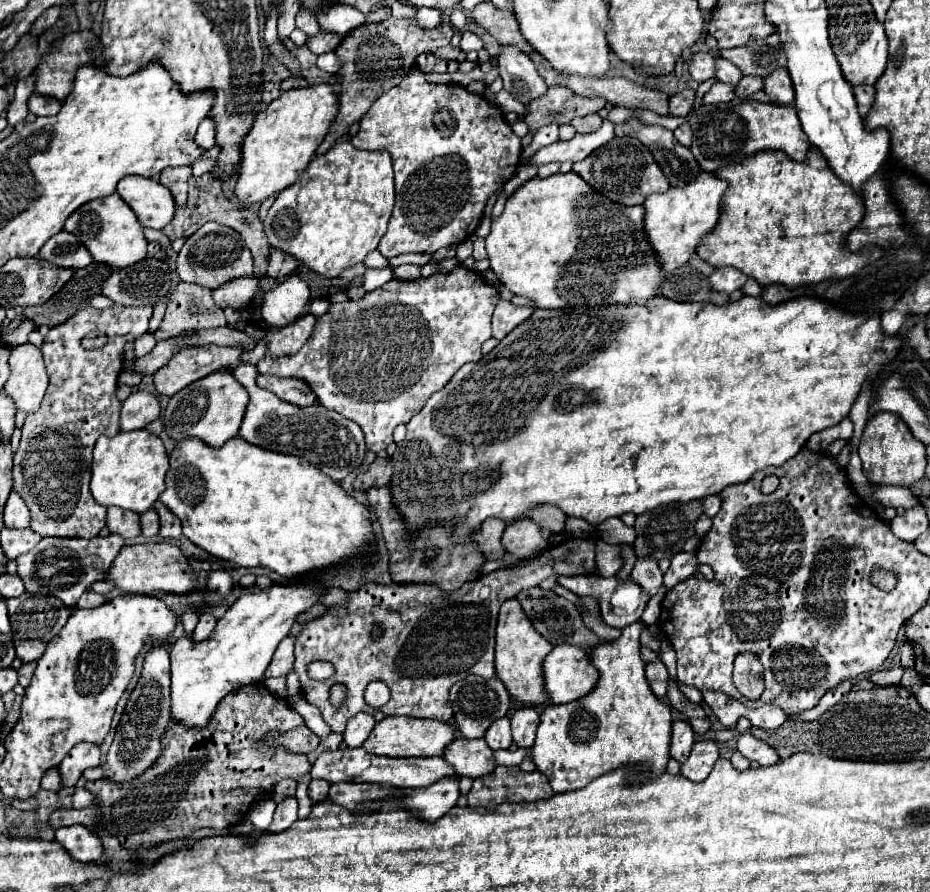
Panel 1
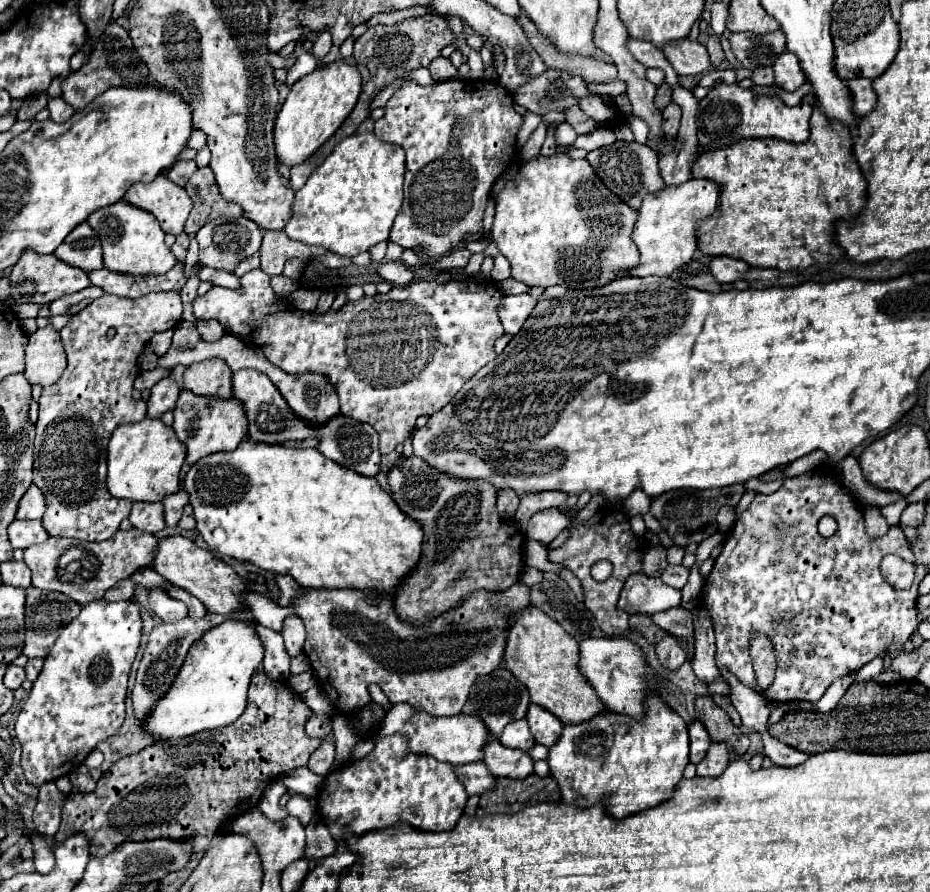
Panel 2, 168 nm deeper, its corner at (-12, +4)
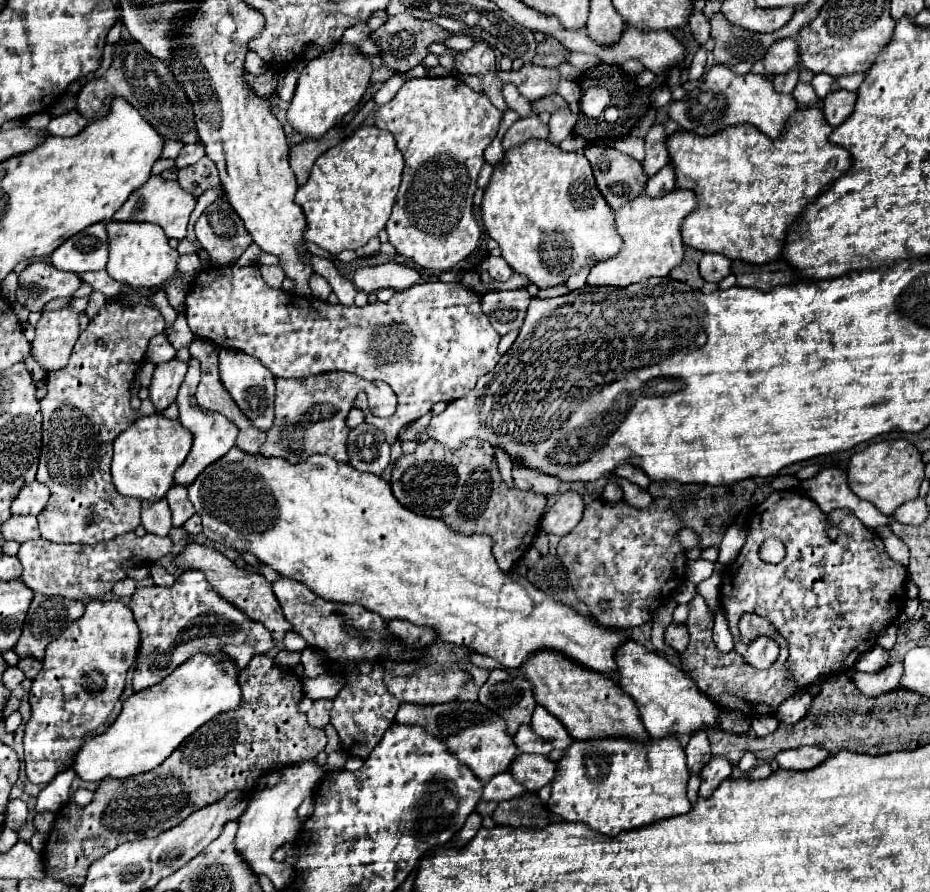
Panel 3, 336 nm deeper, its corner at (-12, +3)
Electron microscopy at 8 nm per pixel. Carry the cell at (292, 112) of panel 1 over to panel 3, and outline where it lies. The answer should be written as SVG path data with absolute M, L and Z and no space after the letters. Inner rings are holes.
M335 44L335 48L325 50L321 56L309 60L303 68L297 80L295 96L287 108L287 122L301 138L319 140L327 130L339 124L343 116L349 114L349 110L361 100L361 96L369 88L369 78L369 60L353 46Z

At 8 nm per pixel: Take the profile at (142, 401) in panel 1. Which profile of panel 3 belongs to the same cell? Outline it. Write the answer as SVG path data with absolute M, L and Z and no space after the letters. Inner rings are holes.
M181 360L157 364L149 386L149 398L155 406L155 412L163 412L169 404L175 402L177 390L185 378L185 372L187 372L187 364L183 364Z

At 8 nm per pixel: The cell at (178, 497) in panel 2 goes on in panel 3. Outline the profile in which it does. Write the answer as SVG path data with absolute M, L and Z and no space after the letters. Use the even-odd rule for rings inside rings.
M175 484L167 492L165 498L167 498L171 514L173 514L173 526L183 526L183 522L195 514L195 510L193 510L193 506L191 506L191 502L187 498L187 488L185 486Z

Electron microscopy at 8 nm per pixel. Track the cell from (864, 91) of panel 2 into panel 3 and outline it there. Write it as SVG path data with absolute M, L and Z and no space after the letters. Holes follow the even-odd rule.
M835 90L831 94L827 94L825 98L825 118L827 122L831 122L831 126L841 126L855 110L855 100L857 100L857 92L849 92L849 90Z

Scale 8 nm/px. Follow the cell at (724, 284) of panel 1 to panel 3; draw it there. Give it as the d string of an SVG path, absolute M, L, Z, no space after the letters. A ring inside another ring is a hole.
M705 254L699 262L699 270L701 270L701 276L707 280L707 282L721 282L725 276L731 274L731 266L733 266L733 260L725 258L723 254Z

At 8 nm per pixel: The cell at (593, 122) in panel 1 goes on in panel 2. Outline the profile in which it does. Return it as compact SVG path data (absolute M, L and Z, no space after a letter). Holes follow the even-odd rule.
M571 107L571 109L565 109L563 111L563 115L565 115L565 121L577 131L577 135L583 135L583 133L591 133L591 131L595 131L599 125L593 121L593 119L589 119L579 107Z

